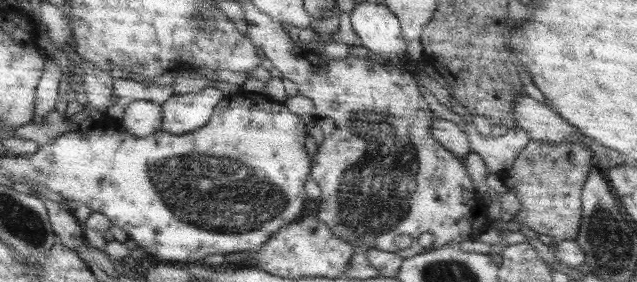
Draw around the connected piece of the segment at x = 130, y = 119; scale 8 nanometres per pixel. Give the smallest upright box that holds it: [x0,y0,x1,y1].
[119,101,161,137]

